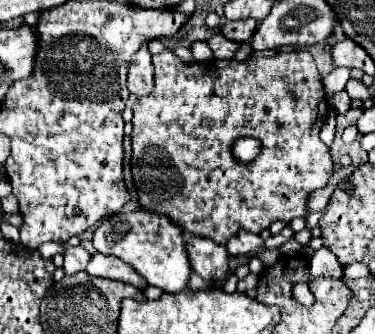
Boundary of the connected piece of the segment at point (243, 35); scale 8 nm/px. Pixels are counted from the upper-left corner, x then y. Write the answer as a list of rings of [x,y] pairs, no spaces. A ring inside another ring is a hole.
[[[242,19],[242,21],[226,21],[222,27],[220,27],[220,33],[230,39],[230,41],[238,41],[238,43],[244,43],[244,41],[250,41],[250,37],[254,35],[256,31],[256,21],[254,19]]]

